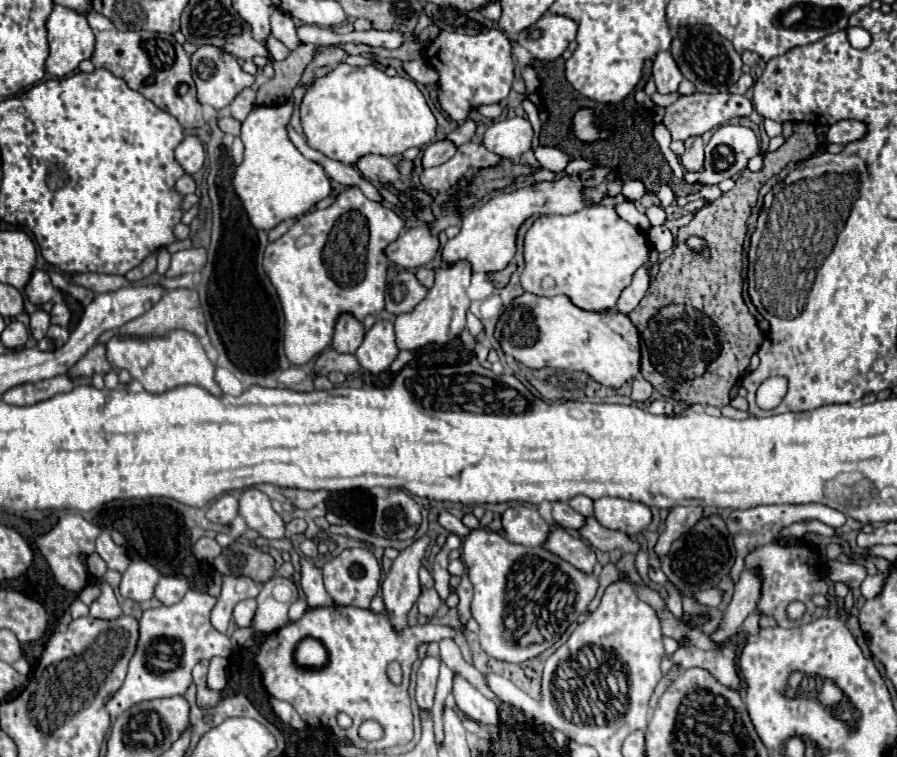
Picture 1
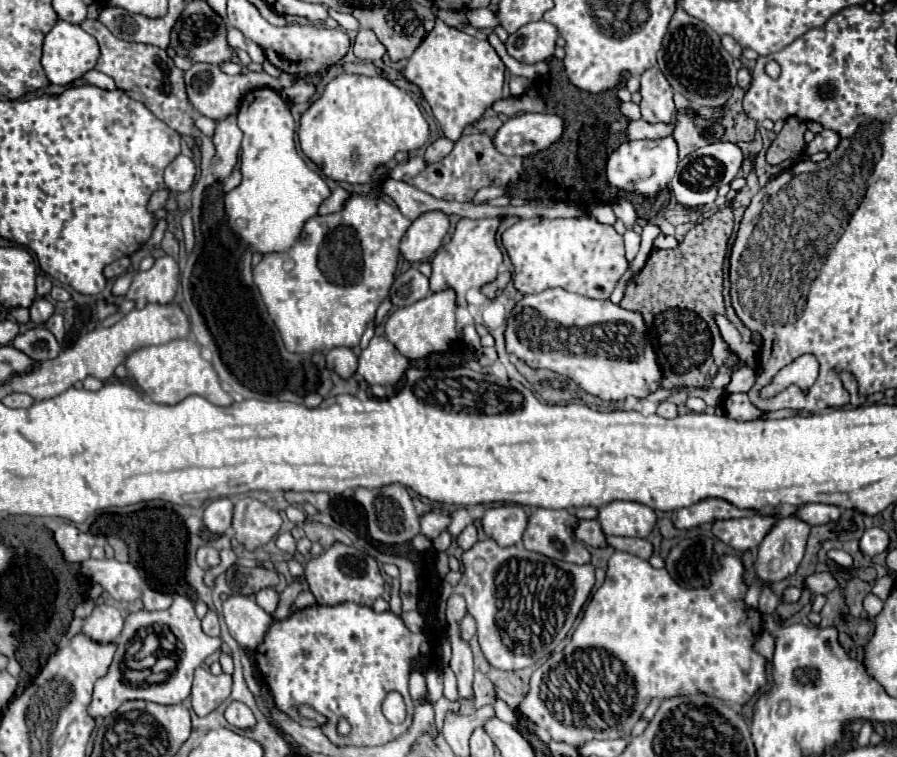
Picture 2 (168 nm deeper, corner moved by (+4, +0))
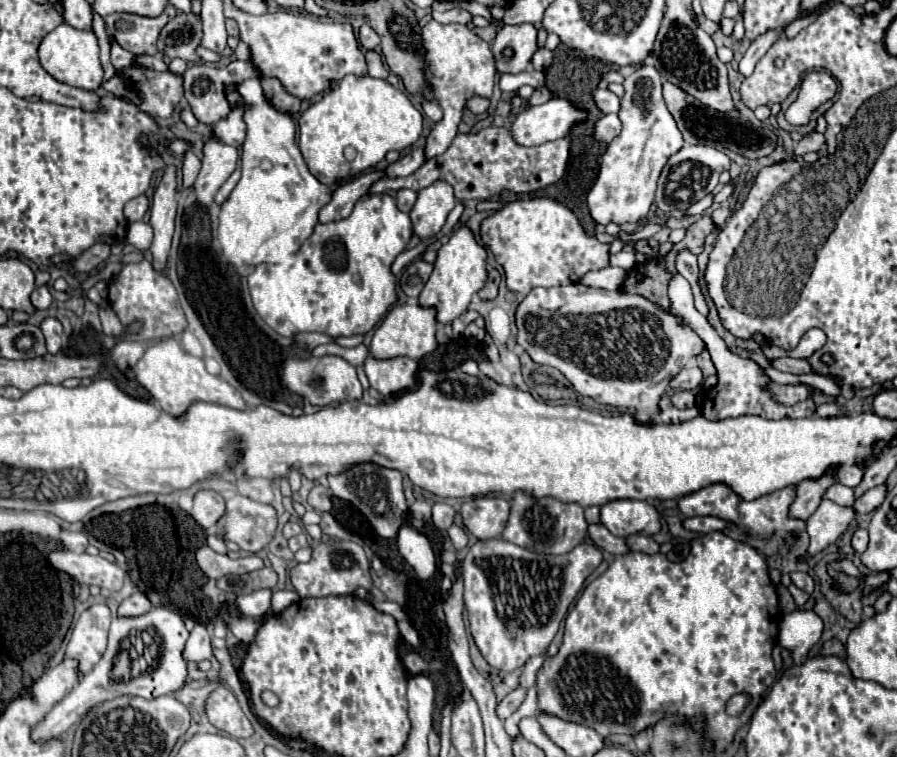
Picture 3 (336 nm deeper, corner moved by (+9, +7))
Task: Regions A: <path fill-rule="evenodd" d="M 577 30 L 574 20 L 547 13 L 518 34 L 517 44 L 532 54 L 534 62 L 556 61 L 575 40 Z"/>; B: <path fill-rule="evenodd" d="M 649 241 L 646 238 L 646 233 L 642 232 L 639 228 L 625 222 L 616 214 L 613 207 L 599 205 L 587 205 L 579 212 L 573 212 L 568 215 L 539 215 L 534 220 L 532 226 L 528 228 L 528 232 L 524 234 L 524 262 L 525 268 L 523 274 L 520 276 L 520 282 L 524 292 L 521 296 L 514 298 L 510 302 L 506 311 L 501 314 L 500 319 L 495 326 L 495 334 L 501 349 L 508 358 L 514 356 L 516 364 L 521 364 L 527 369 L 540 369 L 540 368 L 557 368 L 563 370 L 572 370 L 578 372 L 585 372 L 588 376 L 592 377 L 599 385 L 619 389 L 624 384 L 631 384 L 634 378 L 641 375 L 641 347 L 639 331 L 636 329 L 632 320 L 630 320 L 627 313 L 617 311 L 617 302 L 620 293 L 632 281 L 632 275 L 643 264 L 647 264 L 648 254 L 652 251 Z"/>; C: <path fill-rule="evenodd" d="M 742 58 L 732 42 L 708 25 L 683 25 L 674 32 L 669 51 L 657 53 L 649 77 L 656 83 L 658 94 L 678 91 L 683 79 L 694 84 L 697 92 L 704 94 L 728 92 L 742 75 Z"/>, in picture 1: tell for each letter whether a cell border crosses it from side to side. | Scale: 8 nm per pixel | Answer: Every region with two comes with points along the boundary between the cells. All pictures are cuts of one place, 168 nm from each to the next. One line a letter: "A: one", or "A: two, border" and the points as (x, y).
A: one
B: two, border (524, 291), (544, 296), (564, 294), (576, 306), (585, 310), (616, 309)
C: two, border (669, 50), (675, 64), (683, 78)

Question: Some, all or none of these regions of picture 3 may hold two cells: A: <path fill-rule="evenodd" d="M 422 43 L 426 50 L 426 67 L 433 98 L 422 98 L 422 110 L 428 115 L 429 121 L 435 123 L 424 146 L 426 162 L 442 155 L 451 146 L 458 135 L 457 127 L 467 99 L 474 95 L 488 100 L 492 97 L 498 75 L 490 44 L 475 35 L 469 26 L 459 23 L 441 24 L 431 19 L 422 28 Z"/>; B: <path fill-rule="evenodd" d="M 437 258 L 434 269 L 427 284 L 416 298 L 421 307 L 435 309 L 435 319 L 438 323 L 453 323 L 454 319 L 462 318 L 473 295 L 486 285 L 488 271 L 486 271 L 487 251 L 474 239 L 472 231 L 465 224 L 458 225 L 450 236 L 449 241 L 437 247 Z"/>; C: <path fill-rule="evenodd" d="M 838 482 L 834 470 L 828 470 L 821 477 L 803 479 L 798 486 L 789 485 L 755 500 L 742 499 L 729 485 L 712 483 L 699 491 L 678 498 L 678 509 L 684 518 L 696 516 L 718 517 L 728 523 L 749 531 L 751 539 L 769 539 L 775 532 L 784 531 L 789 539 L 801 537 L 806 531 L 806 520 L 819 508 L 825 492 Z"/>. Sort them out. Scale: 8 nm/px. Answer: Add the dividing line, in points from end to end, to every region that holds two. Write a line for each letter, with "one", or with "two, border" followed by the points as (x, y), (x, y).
A: two, border (432, 99), (440, 107), (443, 114), (442, 118), (435, 124)
B: one
C: two, border (797, 486), (794, 501), (789, 507), (789, 513), (794, 517), (805, 520)

